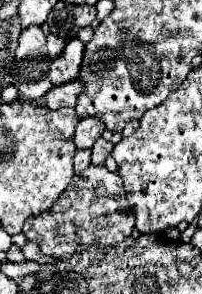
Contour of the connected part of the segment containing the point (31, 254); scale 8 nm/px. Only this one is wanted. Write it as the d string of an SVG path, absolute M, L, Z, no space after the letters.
M28 241L28 245L22 249L22 253L24 253L24 257L28 259L28 261L36 261L36 263L56 263L58 259L54 259L54 257L46 257L44 253L40 253L40 249L38 249L38 245L36 243L32 243L32 241Z

